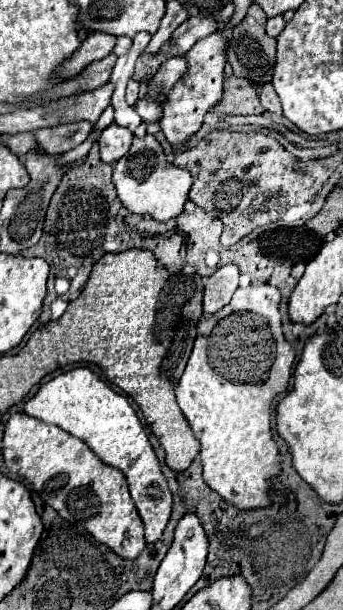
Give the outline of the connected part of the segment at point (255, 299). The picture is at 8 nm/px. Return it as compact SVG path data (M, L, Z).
M247 286L237 288L231 302L215 314L203 314L197 324L193 352L175 390L177 404L185 414L195 438L201 442L199 458L203 464L205 484L239 510L271 506L269 492L273 478L281 474L281 454L271 434L271 402L289 386L295 350L281 332L279 302L281 294L275 286Z

